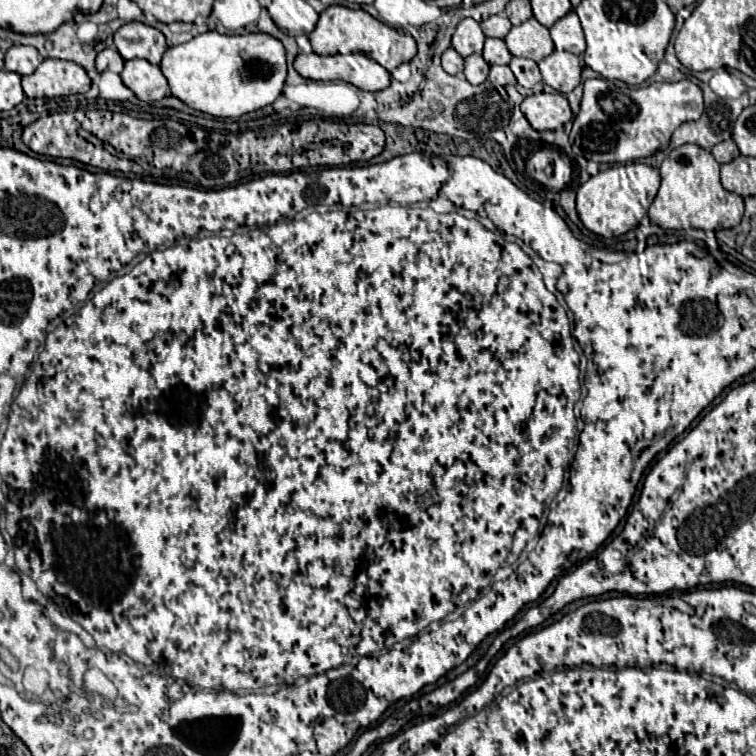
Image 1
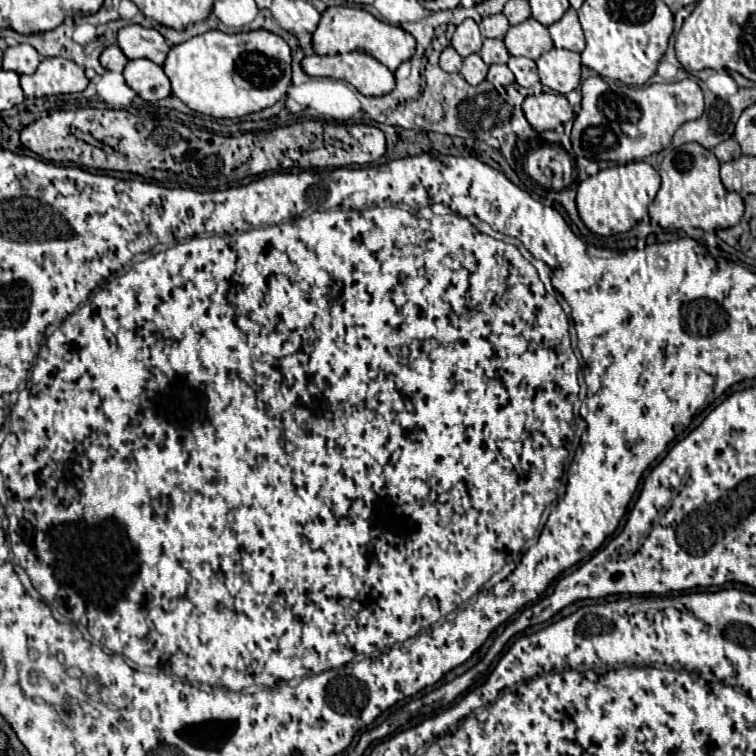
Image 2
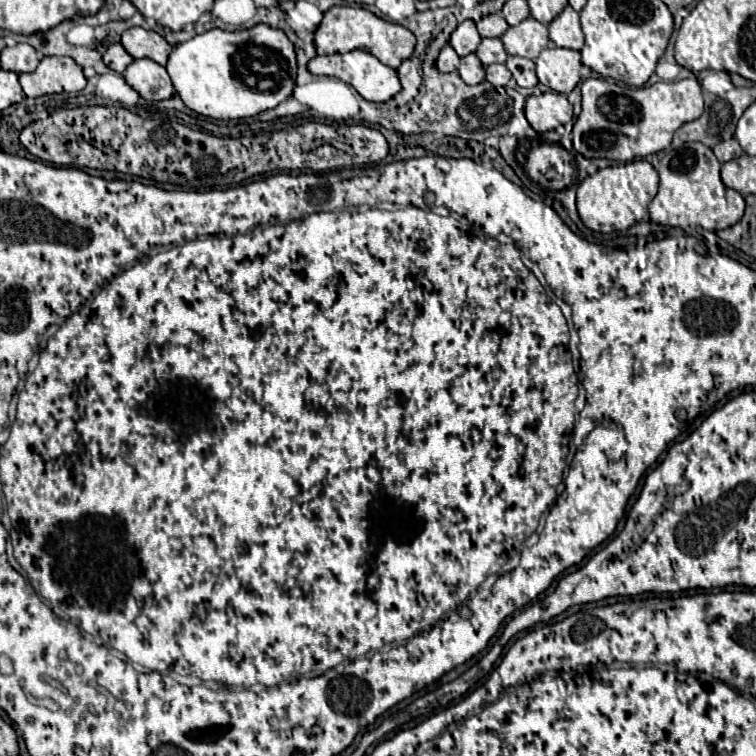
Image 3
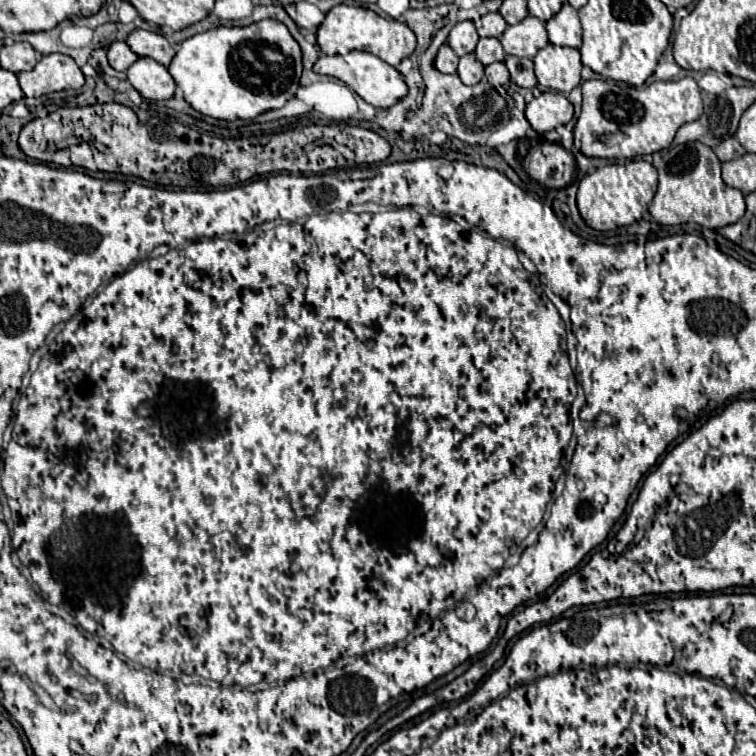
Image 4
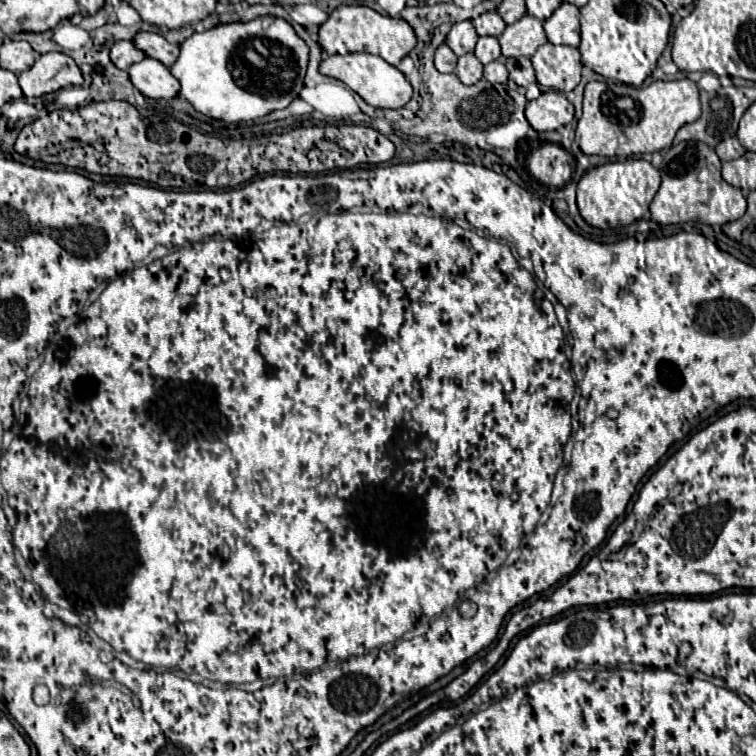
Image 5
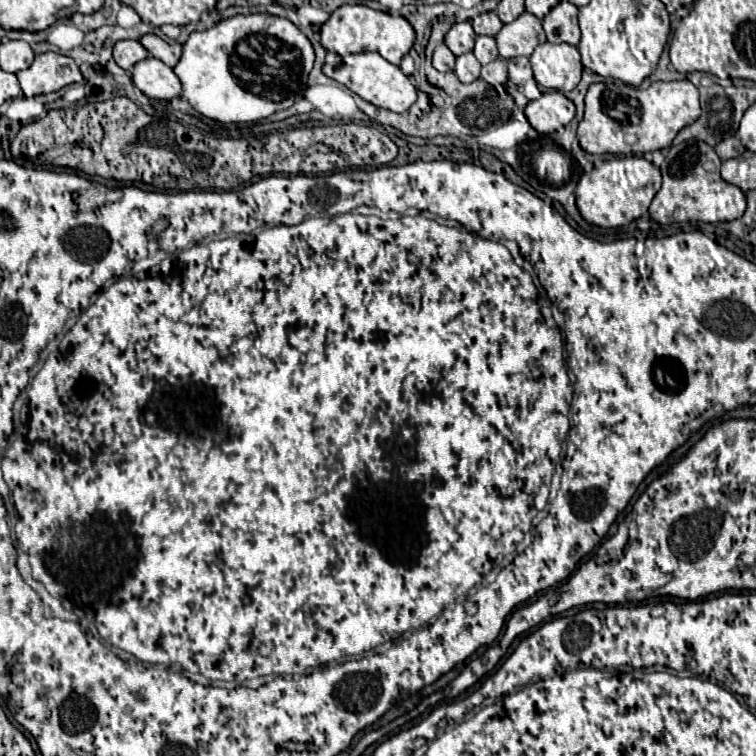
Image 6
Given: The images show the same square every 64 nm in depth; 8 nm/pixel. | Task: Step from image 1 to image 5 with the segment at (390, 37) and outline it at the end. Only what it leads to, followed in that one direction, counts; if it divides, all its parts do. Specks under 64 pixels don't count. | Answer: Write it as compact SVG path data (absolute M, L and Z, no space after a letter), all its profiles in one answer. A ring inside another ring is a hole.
M356 4L356 6L338 6L330 12L328 20L320 26L318 32L318 44L328 54L350 54L350 52L370 52L382 56L388 64L398 66L398 62L410 54L410 50L416 46L416 34L412 32L412 26L402 18L382 16L376 10Z

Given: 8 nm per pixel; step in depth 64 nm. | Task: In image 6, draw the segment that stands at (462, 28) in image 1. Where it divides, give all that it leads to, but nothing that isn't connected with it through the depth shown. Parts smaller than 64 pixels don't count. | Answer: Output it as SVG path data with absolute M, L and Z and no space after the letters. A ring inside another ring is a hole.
M458 22L448 30L444 44L452 50L454 56L460 56L460 54L472 52L474 40L476 40L476 32L472 30L472 24L470 22Z

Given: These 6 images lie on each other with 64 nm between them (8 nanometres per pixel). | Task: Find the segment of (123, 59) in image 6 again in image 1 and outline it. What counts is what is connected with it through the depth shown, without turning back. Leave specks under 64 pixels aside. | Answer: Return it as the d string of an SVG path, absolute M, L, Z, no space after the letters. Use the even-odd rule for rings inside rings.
M106 48L96 56L96 68L102 70L112 70L112 72L120 72L124 66L122 56L114 50L114 48Z

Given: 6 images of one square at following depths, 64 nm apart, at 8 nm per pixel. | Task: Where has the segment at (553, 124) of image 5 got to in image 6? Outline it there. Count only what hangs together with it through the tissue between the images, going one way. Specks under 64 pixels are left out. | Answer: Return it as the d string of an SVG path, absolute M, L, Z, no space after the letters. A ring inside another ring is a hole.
M552 90L542 94L538 100L528 102L524 114L536 132L550 134L572 122L574 104L562 92Z

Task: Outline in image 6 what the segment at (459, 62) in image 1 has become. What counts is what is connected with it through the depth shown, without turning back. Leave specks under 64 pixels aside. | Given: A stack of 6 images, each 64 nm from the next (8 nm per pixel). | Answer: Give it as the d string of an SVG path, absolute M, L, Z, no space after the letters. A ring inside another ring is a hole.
M440 44L434 52L434 58L432 58L434 68L440 70L440 72L452 72L454 70L454 60L456 60L456 56L448 50L446 44Z

